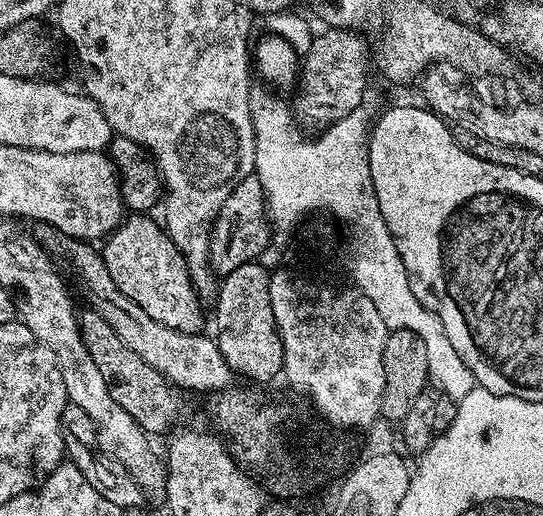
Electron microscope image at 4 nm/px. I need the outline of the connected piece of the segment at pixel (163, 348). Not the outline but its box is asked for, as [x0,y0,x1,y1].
[33,225,232,393]

